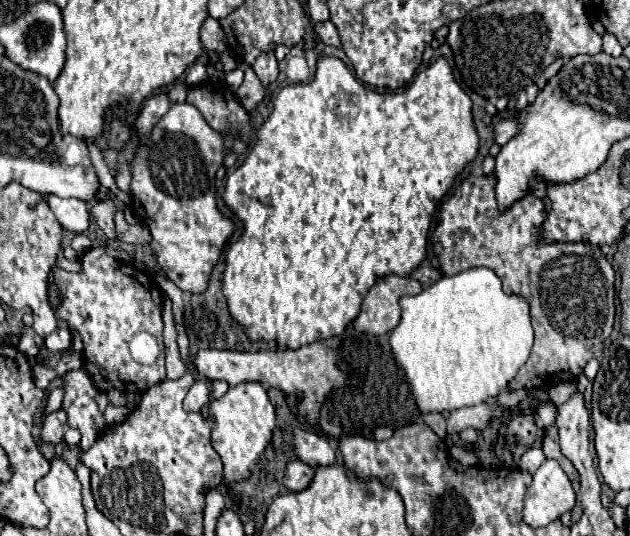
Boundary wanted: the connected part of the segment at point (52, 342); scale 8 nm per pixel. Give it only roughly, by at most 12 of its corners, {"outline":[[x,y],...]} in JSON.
{"outline":[[63,325],[45,337],[51,353],[71,347],[71,331]]}

